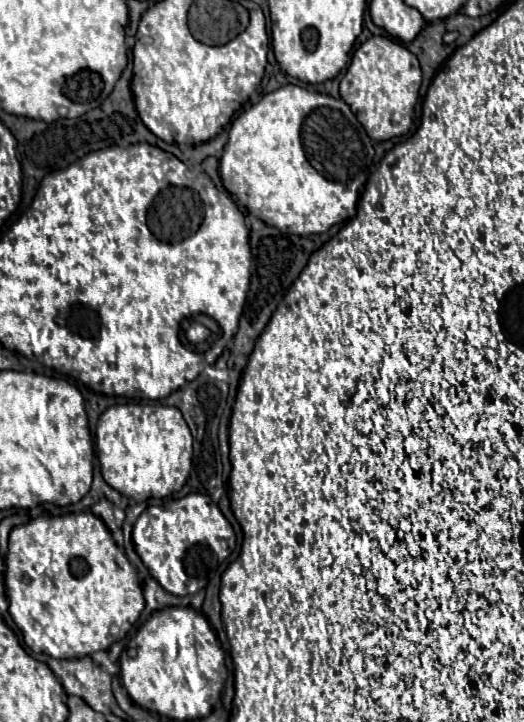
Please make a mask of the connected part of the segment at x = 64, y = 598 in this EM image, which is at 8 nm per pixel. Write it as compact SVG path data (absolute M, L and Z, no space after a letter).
M93 513L63 517L41 515L13 529L4 562L9 615L23 633L25 645L35 653L47 653L55 659L81 659L97 651L107 651L113 643L125 639L145 607L137 573L124 551L113 541L105 523Z

